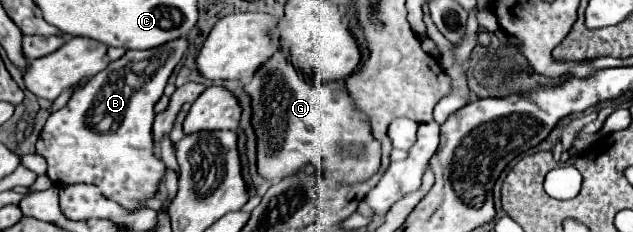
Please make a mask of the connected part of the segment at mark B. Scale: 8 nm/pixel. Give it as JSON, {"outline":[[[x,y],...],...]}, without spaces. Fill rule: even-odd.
{"outline":[[[188,37],[174,39],[154,49],[146,51],[128,51],[122,59],[112,61],[110,67],[94,75],[80,91],[72,95],[66,107],[54,111],[36,143],[36,153],[42,155],[48,163],[48,179],[54,185],[76,185],[90,183],[100,187],[102,195],[126,211],[142,209],[142,201],[154,199],[164,181],[166,167],[156,153],[156,145],[152,139],[152,123],[154,123],[154,105],[164,93],[164,87],[174,71],[174,67],[184,57],[188,49]]]}

